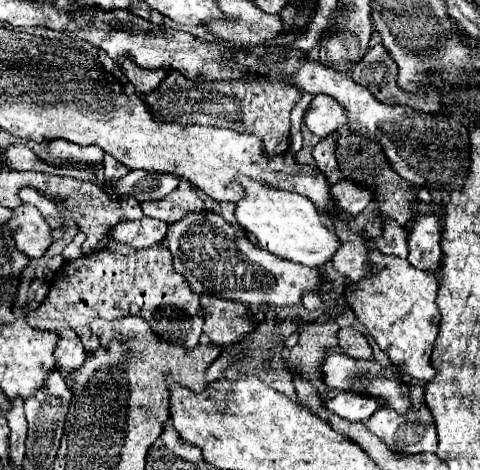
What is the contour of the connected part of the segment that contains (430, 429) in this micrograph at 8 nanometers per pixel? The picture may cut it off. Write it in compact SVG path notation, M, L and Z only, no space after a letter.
M408 382L408 396L412 398L412 408L406 414L398 414L396 410L392 410L388 404L384 404L382 408L378 408L378 412L374 416L368 418L366 426L372 434L376 434L380 440L384 440L394 452L400 454L418 454L418 452L436 452L438 448L438 436L436 436L436 424L434 424L434 416L428 410L426 402L424 402L424 384L416 384L416 382Z

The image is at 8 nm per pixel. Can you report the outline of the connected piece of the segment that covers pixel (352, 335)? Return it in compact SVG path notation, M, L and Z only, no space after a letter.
M340 328L338 344L342 346L344 354L348 354L354 360L372 360L372 348L368 344L368 338L356 328Z

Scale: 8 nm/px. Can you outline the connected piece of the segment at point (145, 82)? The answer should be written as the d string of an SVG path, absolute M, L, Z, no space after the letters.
M124 60L122 62L122 72L126 74L126 78L134 84L136 92L140 94L148 94L152 90L156 90L160 86L160 82L168 76L168 70L144 70L136 64L132 64L132 60Z

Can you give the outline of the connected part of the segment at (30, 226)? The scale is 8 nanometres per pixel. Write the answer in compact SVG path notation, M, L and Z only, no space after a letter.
M20 204L18 208L14 208L14 216L8 226L16 228L12 234L14 244L28 258L40 258L52 244L50 226L44 222L36 206Z

